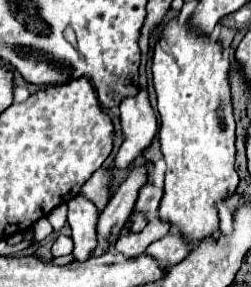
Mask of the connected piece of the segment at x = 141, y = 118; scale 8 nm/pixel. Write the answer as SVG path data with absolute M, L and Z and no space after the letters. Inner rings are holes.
M141 88L137 96L129 96L121 102L121 130L125 134L125 142L121 144L115 166L127 168L131 160L141 156L141 152L151 144L157 134L157 118L149 102L147 88Z

